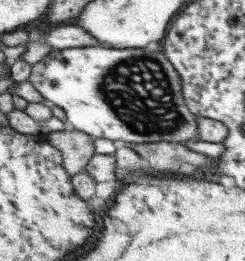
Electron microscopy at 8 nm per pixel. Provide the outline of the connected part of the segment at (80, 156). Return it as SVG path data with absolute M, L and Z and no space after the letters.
M74 128L51 132L45 137L62 153L63 167L71 177L86 170L88 161L95 155L95 139Z

